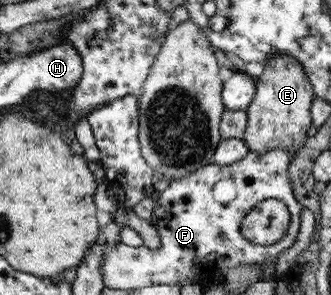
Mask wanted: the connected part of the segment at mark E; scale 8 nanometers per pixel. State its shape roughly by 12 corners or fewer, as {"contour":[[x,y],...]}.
{"contour":[[275,52],[256,82],[243,139],[250,151],[298,152],[313,85]]}

